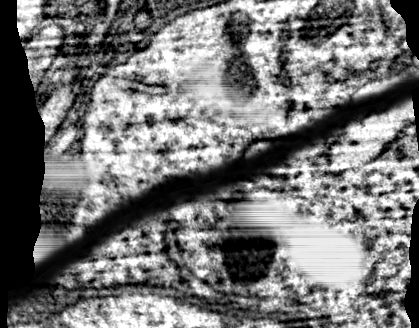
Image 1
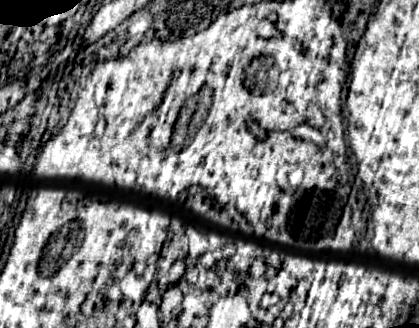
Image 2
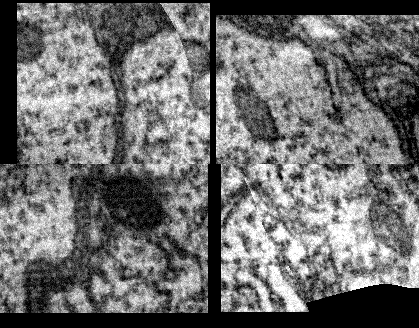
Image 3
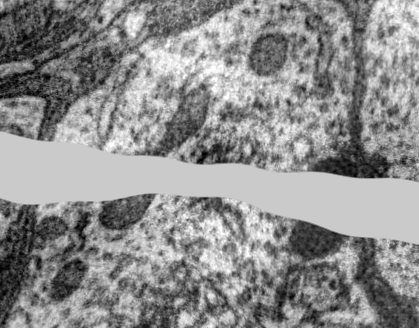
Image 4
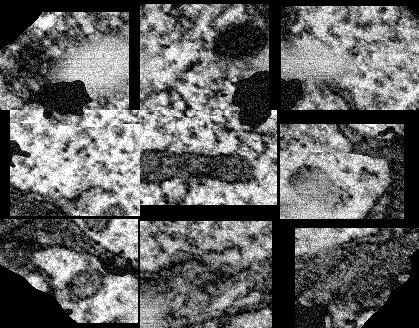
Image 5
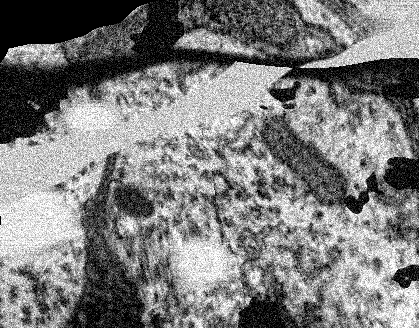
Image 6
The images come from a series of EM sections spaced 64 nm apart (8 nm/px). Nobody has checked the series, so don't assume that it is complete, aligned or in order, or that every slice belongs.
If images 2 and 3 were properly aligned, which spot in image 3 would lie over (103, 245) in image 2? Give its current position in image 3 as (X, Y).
(355, 237)

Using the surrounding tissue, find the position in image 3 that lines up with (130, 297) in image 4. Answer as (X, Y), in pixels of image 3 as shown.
(325, 251)

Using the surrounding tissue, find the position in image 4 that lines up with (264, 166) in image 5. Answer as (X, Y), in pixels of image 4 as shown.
(213, 97)

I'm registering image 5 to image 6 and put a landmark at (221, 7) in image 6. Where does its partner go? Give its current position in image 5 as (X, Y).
(364, 254)

